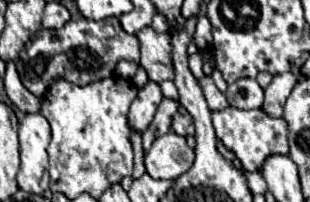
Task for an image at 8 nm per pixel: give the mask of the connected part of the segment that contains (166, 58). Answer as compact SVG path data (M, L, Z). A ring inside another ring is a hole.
M153 27L141 29L137 33L141 41L141 65L147 71L149 79L155 83L173 79L173 45L169 33L157 33Z

